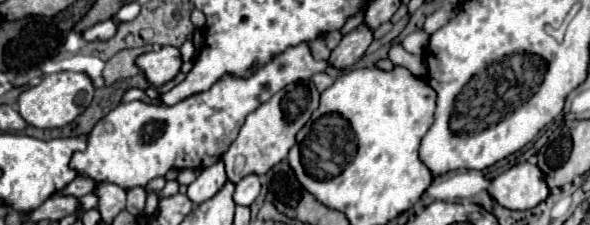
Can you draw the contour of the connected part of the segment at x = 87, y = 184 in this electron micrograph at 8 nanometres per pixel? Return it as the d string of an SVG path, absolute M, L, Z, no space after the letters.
M78 176L72 184L68 184L68 186L64 188L62 194L70 194L70 196L78 196L78 198L80 198L80 196L92 194L92 192L96 190L96 186L98 186L96 180L88 178L88 176Z

